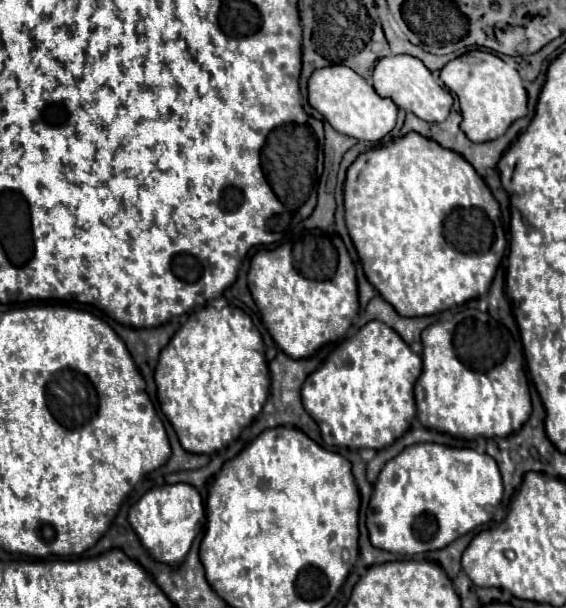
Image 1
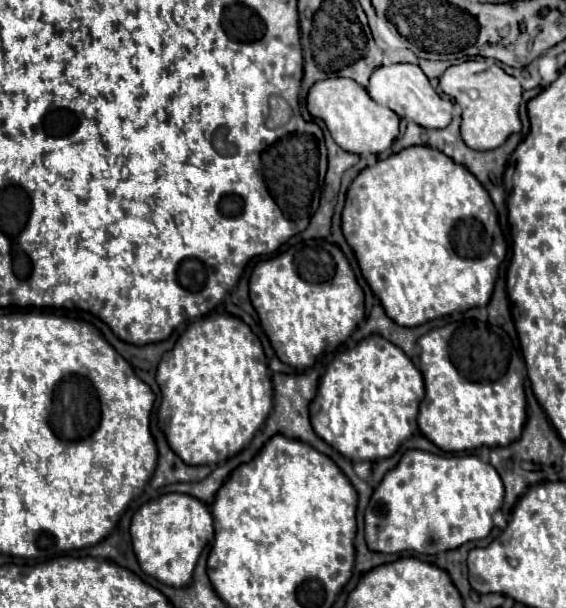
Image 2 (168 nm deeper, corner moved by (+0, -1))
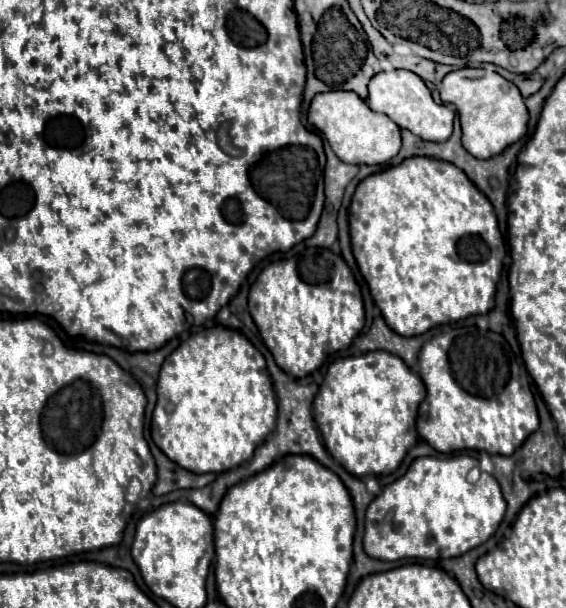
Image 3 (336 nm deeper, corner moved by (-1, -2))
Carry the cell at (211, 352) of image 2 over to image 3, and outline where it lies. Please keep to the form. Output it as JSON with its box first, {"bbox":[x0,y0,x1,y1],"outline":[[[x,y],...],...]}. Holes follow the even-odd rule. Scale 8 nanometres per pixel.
{"bbox":[152,327,276,473],"outline":[[[212,327],[190,335],[162,363],[158,403],[152,415],[154,443],[180,467],[192,473],[222,473],[248,461],[276,423],[276,395],[262,353],[236,329]]]}

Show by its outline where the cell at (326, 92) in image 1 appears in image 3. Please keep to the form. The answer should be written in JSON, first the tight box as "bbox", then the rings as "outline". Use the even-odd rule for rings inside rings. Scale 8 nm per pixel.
{"bbox":[308,91,400,165],"outline":[[[354,91],[318,93],[308,111],[308,123],[320,129],[344,163],[384,165],[400,151],[400,127],[384,113],[372,111]]]}

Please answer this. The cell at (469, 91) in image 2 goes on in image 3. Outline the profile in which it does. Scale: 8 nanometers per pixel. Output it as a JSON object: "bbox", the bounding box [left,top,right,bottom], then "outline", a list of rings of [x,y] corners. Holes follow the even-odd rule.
{"bbox":[440,67,528,159],"outline":[[[464,67],[450,71],[440,85],[440,99],[456,107],[462,125],[462,143],[478,159],[490,159],[526,133],[528,109],[518,87],[498,73]]]}

